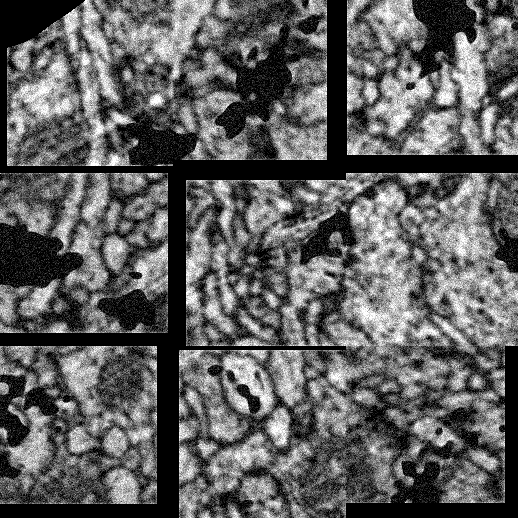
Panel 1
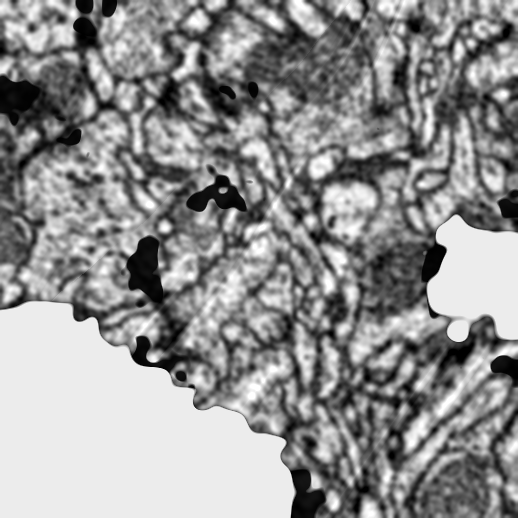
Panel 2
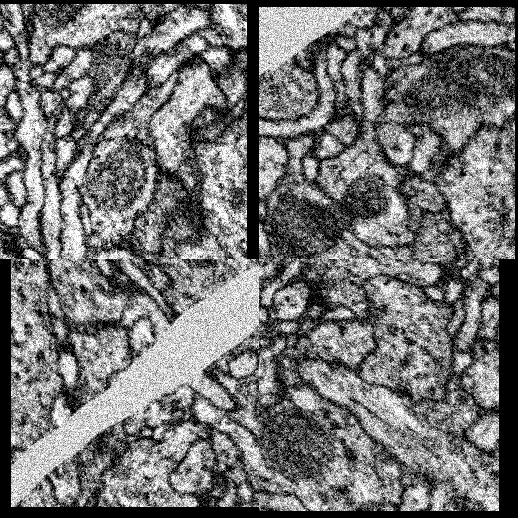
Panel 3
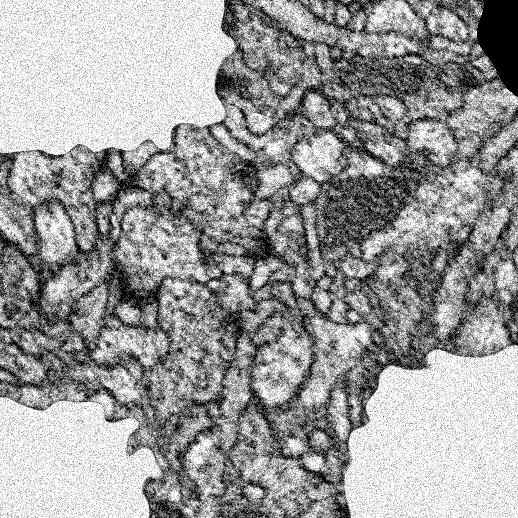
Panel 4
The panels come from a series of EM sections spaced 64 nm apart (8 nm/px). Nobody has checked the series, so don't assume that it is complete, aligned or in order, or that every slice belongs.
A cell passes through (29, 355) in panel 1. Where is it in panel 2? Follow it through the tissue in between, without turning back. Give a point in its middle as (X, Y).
(458, 384)

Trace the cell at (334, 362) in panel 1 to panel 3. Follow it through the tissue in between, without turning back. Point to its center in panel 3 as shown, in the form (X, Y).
(83, 292)

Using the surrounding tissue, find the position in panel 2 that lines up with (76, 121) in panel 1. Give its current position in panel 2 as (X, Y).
(420, 516)

